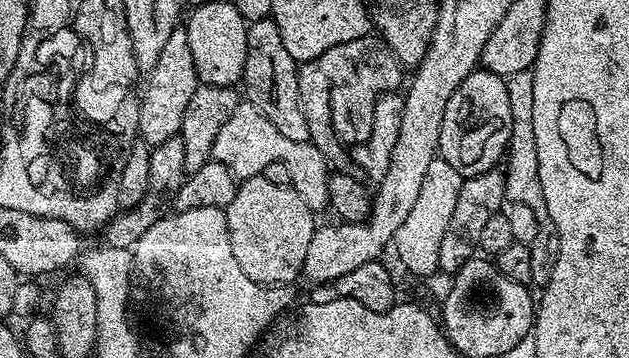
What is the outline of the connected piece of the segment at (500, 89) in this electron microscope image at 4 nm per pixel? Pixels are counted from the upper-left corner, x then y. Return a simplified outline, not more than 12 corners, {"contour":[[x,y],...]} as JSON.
{"contour":[[472,71],[443,109],[440,158],[463,177],[504,160],[511,101]]}

